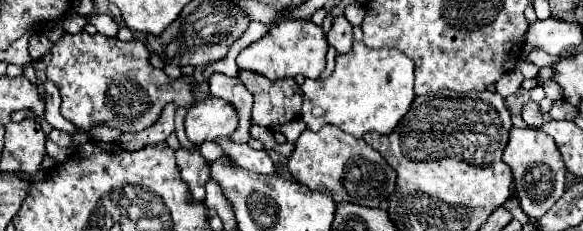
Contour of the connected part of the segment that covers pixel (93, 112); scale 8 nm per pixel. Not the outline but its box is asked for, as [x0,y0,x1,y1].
[47,30,195,132]

